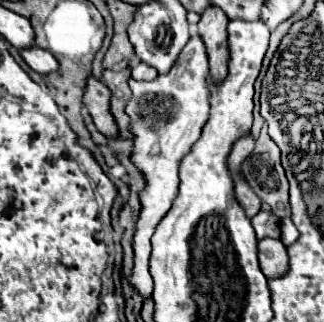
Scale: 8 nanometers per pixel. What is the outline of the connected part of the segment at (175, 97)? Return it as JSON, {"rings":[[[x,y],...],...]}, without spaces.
{"rings":[[[193,35],[183,47],[177,63],[169,75],[159,75],[155,81],[135,81],[131,79],[133,97],[127,103],[127,113],[131,117],[131,129],[137,135],[133,149],[133,163],[147,179],[147,187],[141,193],[141,213],[135,233],[135,267],[131,283],[139,293],[151,297],[153,279],[149,273],[151,257],[151,237],[157,225],[167,215],[179,191],[179,165],[181,159],[199,141],[201,131],[209,119],[209,63],[205,55],[205,43],[201,35]]]}

